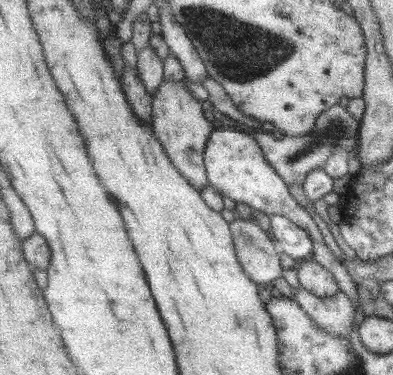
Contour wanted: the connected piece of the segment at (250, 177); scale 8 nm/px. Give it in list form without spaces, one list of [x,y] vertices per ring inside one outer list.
[[[217,128],[207,138],[207,144],[203,155],[204,168],[206,171],[209,186],[213,187],[221,196],[229,198],[234,203],[245,203],[267,216],[282,215],[289,219],[291,223],[300,227],[312,241],[312,260],[321,265],[323,269],[331,272],[333,279],[337,282],[339,289],[346,293],[352,301],[357,311],[357,316],[361,319],[364,316],[360,309],[356,307],[356,289],[351,281],[351,276],[341,266],[341,261],[333,256],[333,253],[323,243],[321,233],[311,215],[303,206],[296,203],[289,195],[288,187],[283,179],[275,173],[275,170],[267,164],[262,150],[257,146],[255,138],[250,137],[248,130],[232,128]]]

